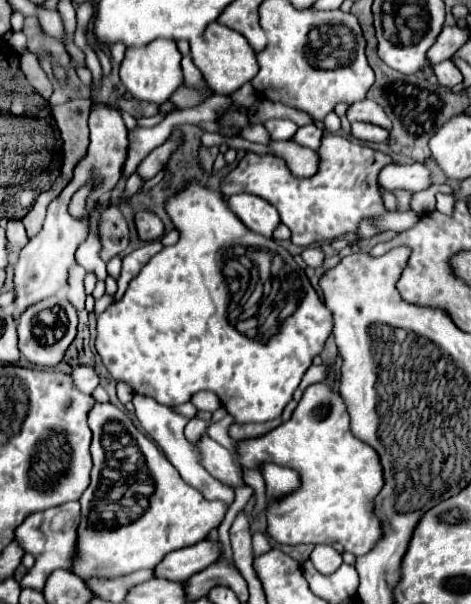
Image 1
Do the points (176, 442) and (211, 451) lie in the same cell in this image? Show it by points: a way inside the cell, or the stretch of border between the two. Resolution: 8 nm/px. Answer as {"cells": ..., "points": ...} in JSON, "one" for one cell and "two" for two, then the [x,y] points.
{"cells":"two","points":[[195,444],[198,451],[202,454],[202,465],[218,481],[233,488]]}

